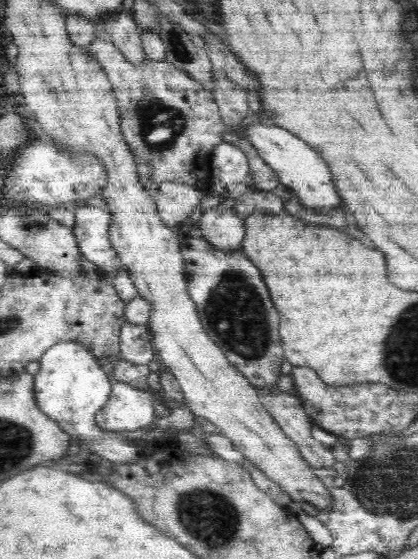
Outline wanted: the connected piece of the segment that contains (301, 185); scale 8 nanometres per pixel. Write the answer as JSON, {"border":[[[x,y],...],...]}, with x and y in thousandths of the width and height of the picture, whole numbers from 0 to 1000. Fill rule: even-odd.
{"border":[[[617,216],[589,225],[586,249],[612,267],[617,279],[656,304],[675,329],[713,352],[734,379],[751,374],[751,379],[773,381],[787,372],[811,372],[818,358],[778,284],[708,240],[653,222]]]}

